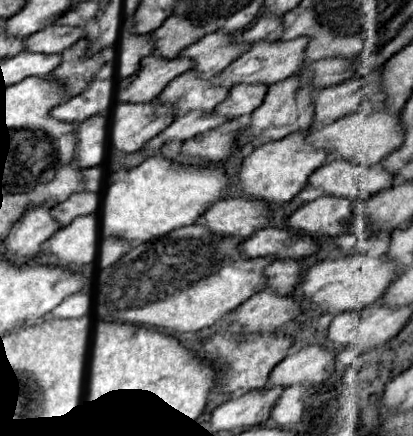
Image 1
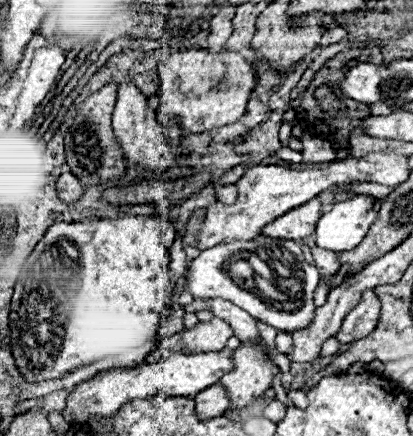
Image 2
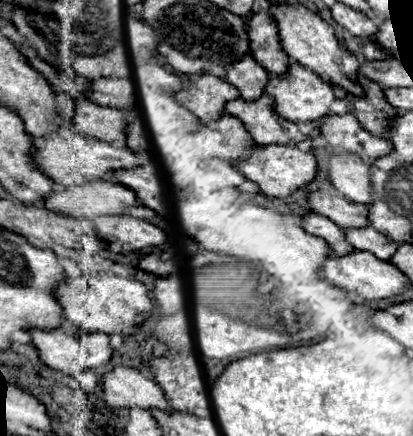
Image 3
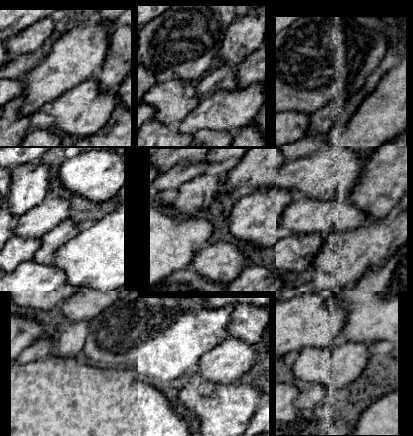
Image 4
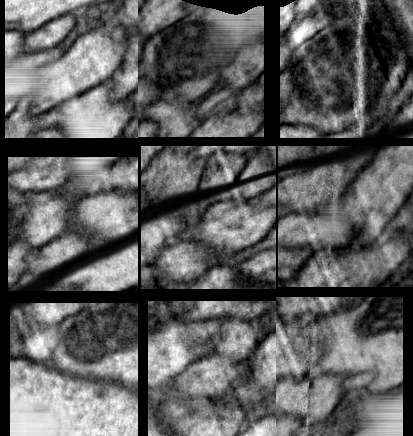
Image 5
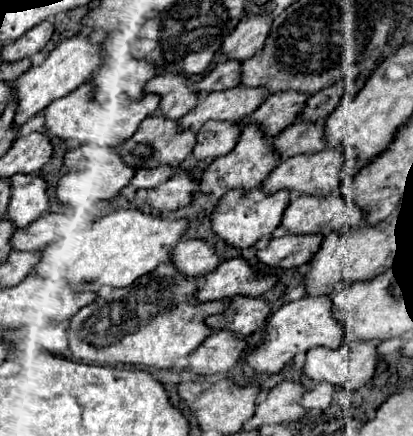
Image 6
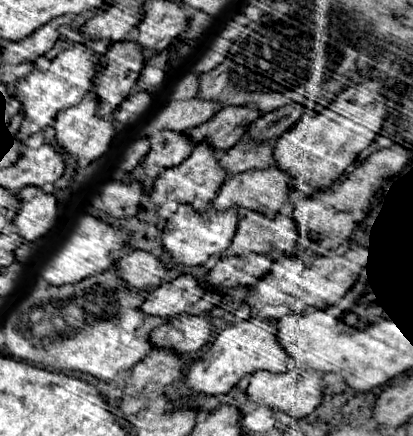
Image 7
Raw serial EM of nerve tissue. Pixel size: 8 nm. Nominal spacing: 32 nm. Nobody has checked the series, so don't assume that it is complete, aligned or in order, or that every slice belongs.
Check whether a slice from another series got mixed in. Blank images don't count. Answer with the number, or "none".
2

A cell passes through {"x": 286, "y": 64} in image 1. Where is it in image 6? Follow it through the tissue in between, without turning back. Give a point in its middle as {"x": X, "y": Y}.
{"x": 230, "y": 106}

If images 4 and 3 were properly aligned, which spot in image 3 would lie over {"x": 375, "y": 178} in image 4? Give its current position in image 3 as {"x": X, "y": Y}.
{"x": 30, "y": 169}

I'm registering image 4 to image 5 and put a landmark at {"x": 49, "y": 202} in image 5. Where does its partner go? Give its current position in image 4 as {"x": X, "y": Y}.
{"x": 25, "y": 175}

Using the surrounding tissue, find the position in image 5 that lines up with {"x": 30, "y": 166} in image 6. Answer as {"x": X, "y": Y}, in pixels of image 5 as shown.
{"x": 42, "y": 185}

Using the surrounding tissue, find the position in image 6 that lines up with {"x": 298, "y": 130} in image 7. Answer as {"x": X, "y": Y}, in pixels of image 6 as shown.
{"x": 339, "y": 113}

